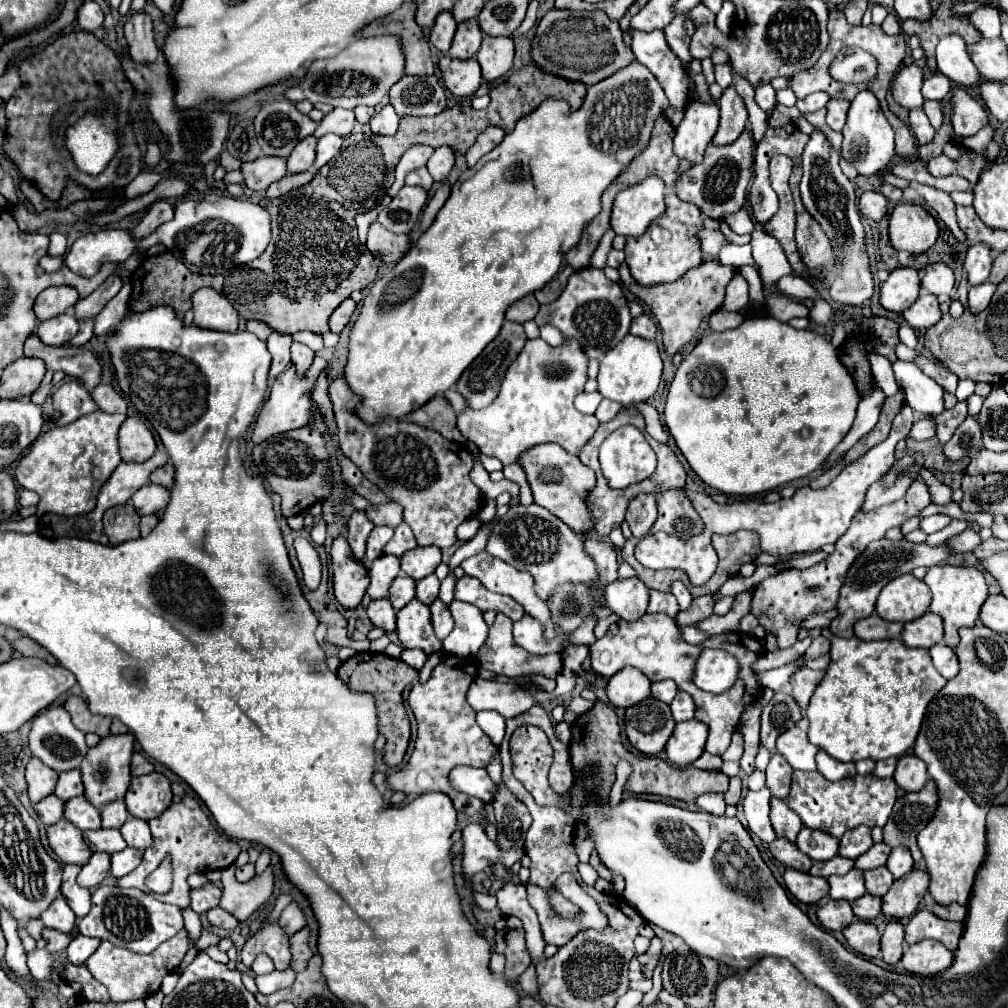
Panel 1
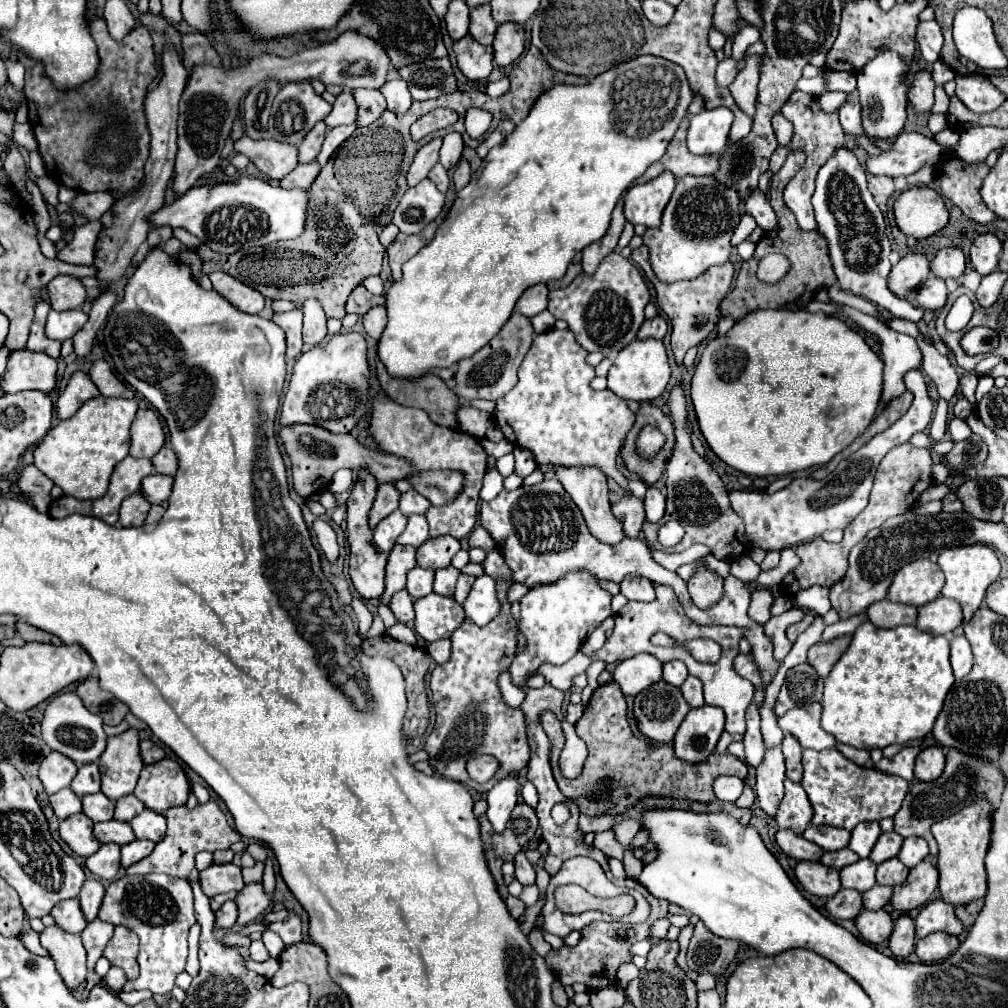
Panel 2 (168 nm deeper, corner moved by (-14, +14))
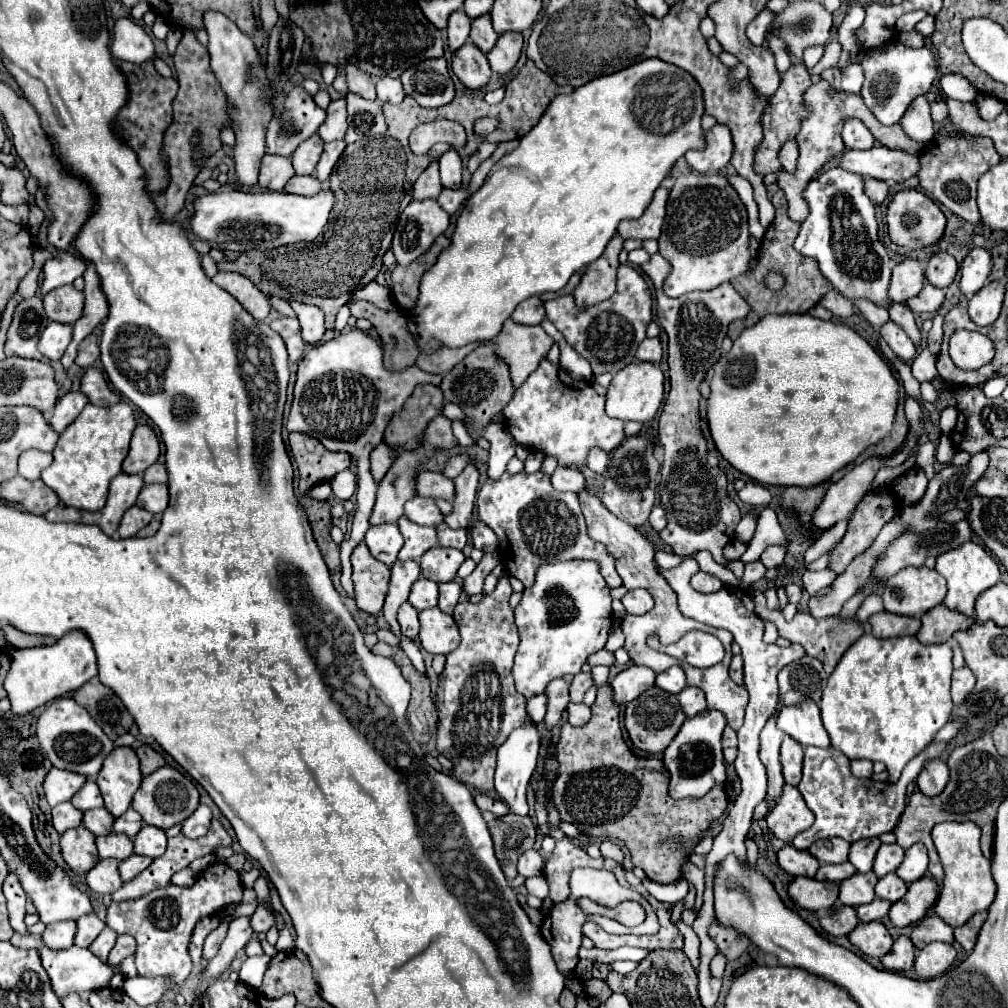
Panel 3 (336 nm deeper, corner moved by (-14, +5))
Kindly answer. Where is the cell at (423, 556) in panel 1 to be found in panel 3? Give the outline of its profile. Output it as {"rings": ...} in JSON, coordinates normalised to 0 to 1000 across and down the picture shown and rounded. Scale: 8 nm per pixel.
{"rings":[[[432,543],[426,545],[418,555],[418,568],[422,574],[432,578],[443,578],[453,570],[455,561],[459,559],[459,549],[455,545]]]}

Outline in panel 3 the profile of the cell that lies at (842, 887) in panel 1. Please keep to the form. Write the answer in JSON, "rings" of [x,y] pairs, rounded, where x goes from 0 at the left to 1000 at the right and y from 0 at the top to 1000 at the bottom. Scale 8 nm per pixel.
{"rings":[[[866,864],[862,866],[848,866],[846,870],[832,876],[832,894],[836,898],[856,898],[868,892],[866,880],[870,876],[870,870]]]}

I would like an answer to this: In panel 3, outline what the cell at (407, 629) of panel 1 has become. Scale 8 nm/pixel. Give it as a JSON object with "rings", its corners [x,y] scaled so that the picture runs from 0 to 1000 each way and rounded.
{"rings":[[[436,602],[416,606],[416,616],[416,638],[424,648],[443,650],[455,640],[455,624],[451,614],[439,608]]]}

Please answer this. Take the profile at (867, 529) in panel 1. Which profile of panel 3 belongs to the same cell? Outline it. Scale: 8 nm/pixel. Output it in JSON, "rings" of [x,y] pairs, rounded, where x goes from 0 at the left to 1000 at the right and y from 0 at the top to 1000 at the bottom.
{"rings":[[[880,487],[858,491],[856,497],[850,501],[846,515],[842,517],[840,531],[824,551],[822,563],[830,568],[836,568],[846,553],[856,549],[872,531],[874,523],[888,511],[888,501],[888,493]]]}

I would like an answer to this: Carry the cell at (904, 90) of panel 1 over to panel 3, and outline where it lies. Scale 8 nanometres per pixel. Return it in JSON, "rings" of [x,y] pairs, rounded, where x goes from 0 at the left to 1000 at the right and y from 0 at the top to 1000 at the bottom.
{"rings":[[[918,94],[910,96],[898,116],[892,120],[896,130],[900,132],[900,136],[908,138],[908,140],[924,140],[926,138],[926,132],[928,132],[928,122],[924,118],[924,112],[922,112],[922,102],[918,98]]]}

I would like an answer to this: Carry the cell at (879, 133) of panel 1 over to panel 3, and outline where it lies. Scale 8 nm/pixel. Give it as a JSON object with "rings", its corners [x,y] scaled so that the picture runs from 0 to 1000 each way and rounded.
{"rings":[[[892,39],[876,45],[876,49],[864,49],[864,53],[858,53],[854,64],[858,68],[858,82],[854,94],[858,98],[858,104],[868,112],[868,116],[876,124],[892,122],[902,102],[908,96],[918,94],[932,74],[930,55],[922,45],[914,49],[904,49],[896,45]]]}

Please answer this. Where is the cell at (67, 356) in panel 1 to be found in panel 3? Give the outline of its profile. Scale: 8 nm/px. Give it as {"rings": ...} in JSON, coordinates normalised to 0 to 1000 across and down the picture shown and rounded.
{"rings":[[[37,293],[31,297],[19,299],[7,328],[5,352],[43,356],[43,352],[37,346],[37,340],[47,322],[49,322],[49,316],[45,313],[43,299]]]}

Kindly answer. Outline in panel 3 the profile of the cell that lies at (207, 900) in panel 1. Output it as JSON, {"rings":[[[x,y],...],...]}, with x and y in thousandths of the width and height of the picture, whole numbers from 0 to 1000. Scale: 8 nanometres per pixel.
{"rings":[[[211,856],[199,868],[195,868],[191,880],[166,878],[142,888],[136,894],[110,896],[106,902],[106,918],[114,926],[126,926],[136,934],[136,963],[142,969],[166,969],[172,979],[180,977],[189,965],[191,953],[188,949],[188,932],[195,914],[203,908],[213,908],[227,898],[237,898],[241,890],[241,878],[237,866],[225,856]]]}

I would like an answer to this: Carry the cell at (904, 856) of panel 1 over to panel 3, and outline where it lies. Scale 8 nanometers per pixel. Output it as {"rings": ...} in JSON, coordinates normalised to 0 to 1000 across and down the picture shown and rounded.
{"rings":[[[908,836],[906,840],[902,840],[902,842],[898,844],[898,852],[896,852],[896,856],[892,858],[890,868],[892,868],[896,874],[906,876],[906,874],[914,872],[914,870],[920,866],[920,856],[922,856],[922,850],[920,850],[918,838]]]}

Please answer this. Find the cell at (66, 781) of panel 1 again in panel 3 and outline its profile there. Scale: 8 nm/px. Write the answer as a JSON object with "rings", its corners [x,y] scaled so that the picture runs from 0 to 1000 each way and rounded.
{"rings":[[[88,773],[80,785],[76,785],[70,793],[70,797],[78,803],[78,805],[88,805],[94,801],[102,801],[102,791],[94,779],[92,773]]]}

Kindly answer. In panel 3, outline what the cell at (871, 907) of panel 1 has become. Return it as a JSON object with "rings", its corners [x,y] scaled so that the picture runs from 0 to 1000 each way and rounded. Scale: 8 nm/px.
{"rings":[[[866,892],[864,896],[852,898],[852,900],[850,900],[850,910],[852,910],[854,916],[872,914],[872,912],[876,912],[876,910],[882,906],[882,900],[884,900],[884,894],[878,894],[878,892]]]}

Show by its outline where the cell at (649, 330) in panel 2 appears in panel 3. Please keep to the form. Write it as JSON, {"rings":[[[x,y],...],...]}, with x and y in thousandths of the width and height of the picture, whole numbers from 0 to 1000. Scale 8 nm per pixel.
{"rings":[[[654,334],[650,336],[640,336],[636,338],[634,346],[632,346],[632,356],[634,358],[644,358],[644,360],[654,360],[658,354],[658,346],[656,346],[656,338]]]}

